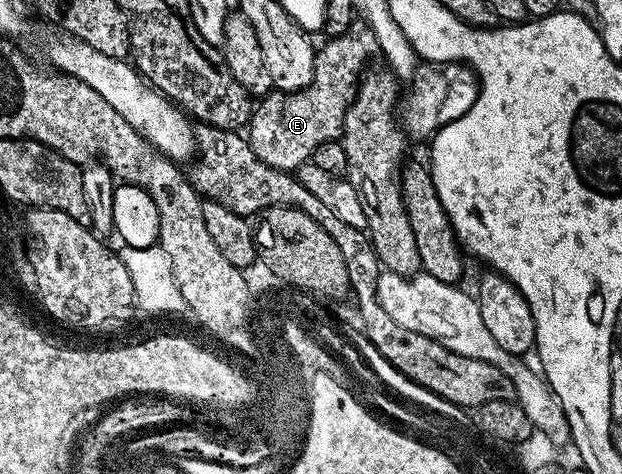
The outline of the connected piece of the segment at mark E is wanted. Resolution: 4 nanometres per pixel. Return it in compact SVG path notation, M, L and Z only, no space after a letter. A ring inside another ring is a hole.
M354 23L343 35L328 38L326 45L316 50L313 59L313 77L304 89L292 91L274 91L260 98L259 104L253 110L253 116L249 118L247 126L247 140L249 146L267 163L276 169L296 171L312 158L315 147L319 143L336 141L341 136L341 129L345 125L345 116L349 110L349 104L357 95L357 87L367 67L365 64L374 56L378 56L379 48L375 31L364 23Z

